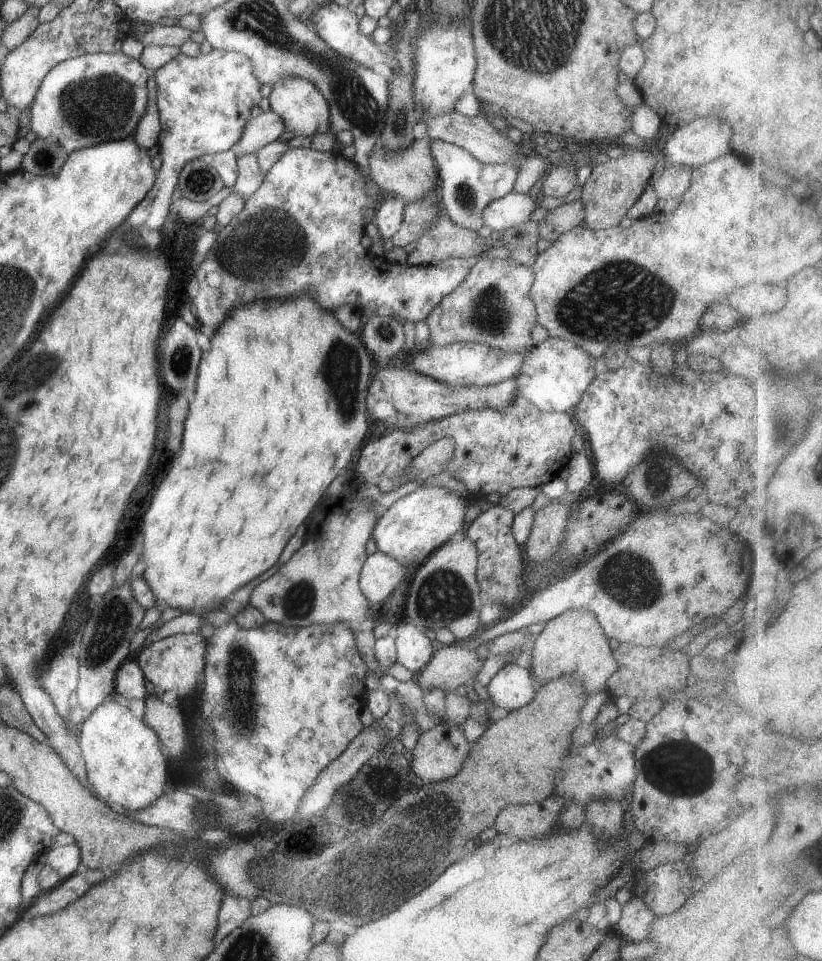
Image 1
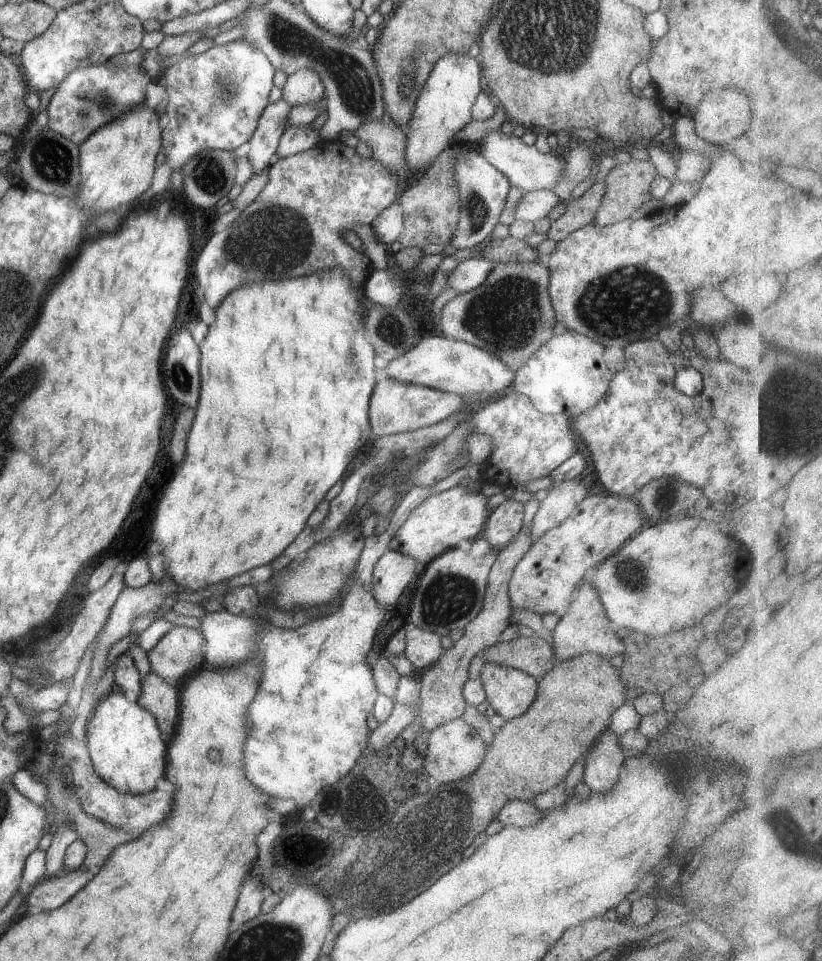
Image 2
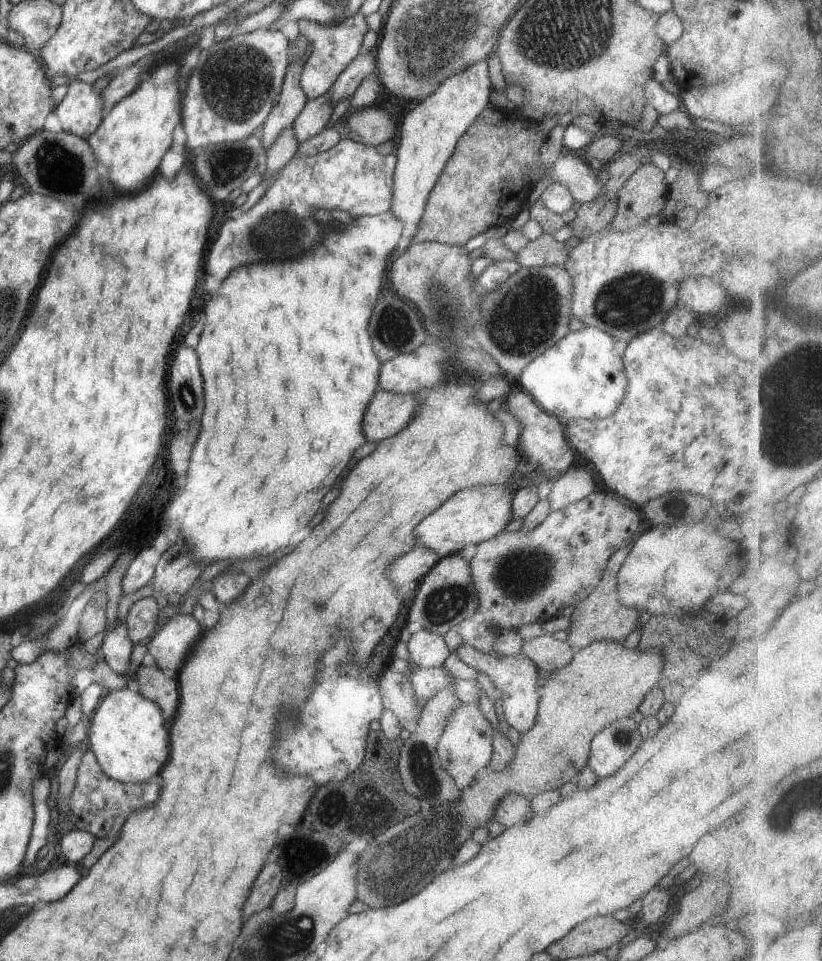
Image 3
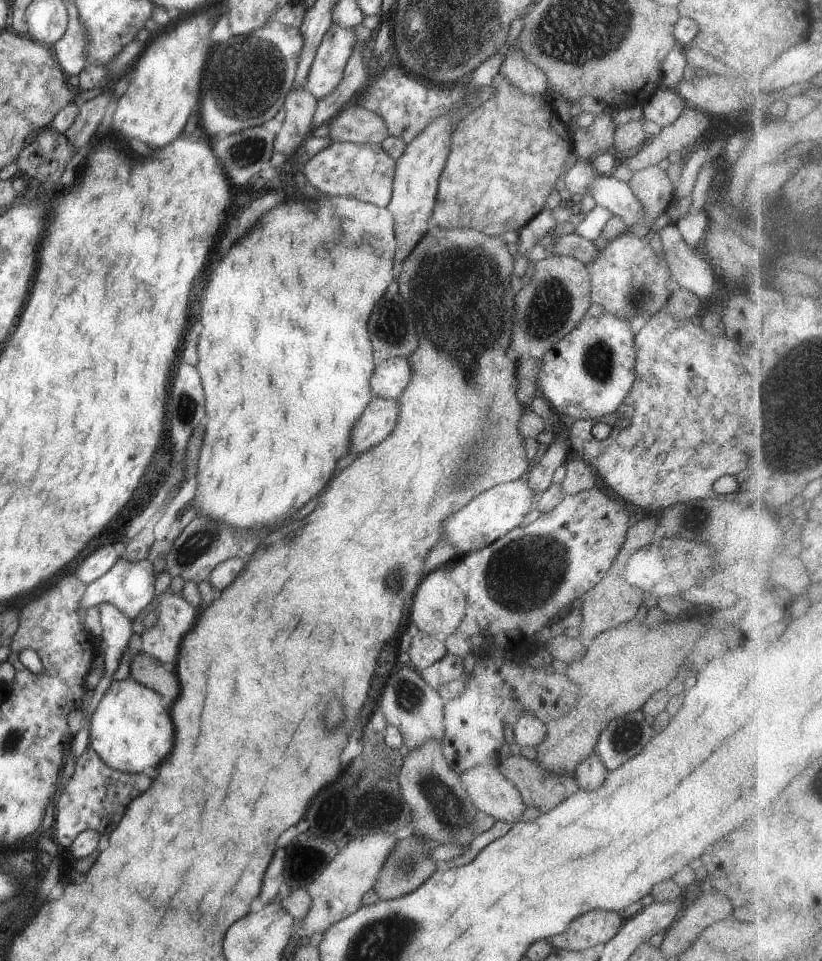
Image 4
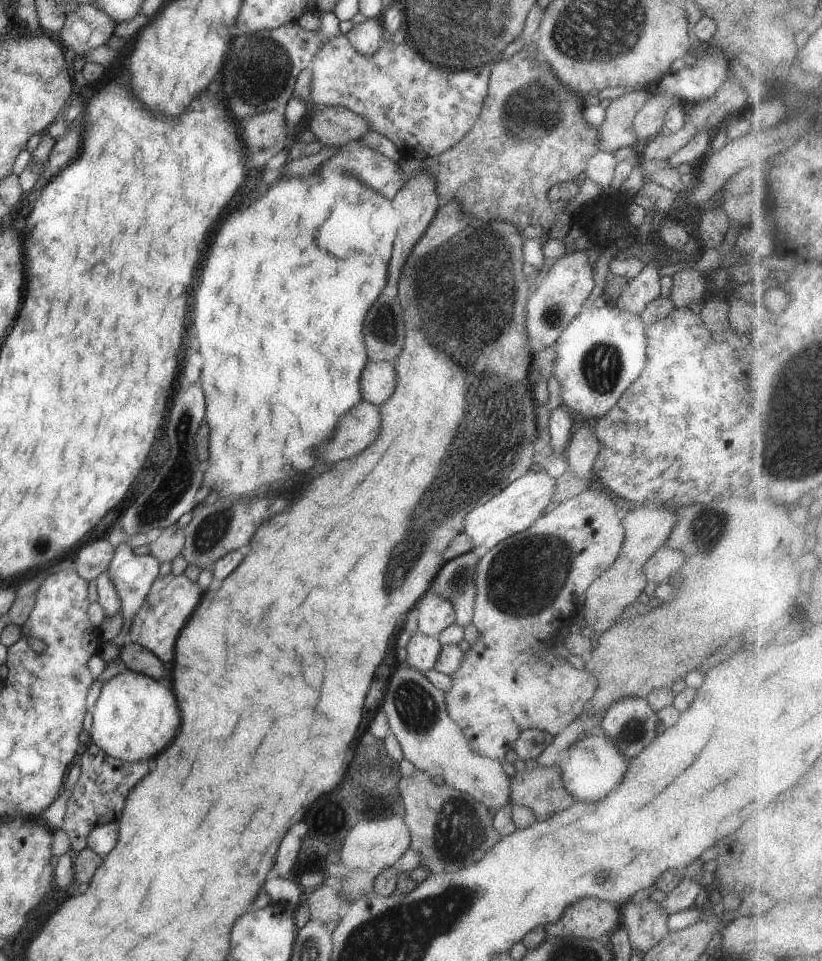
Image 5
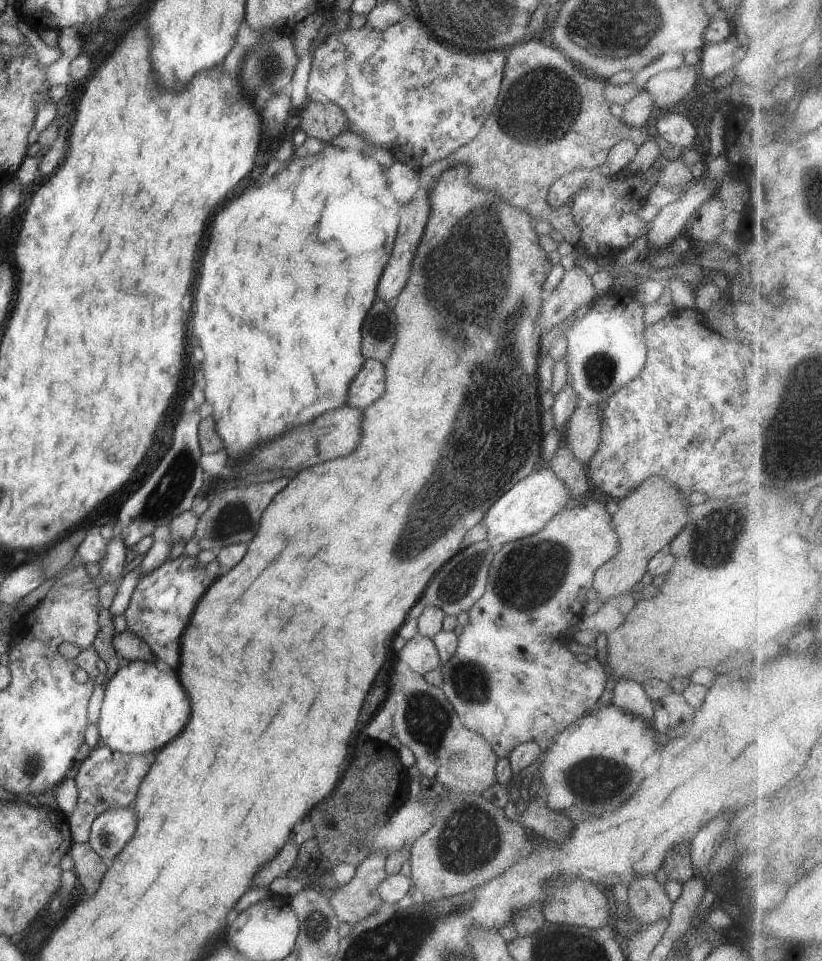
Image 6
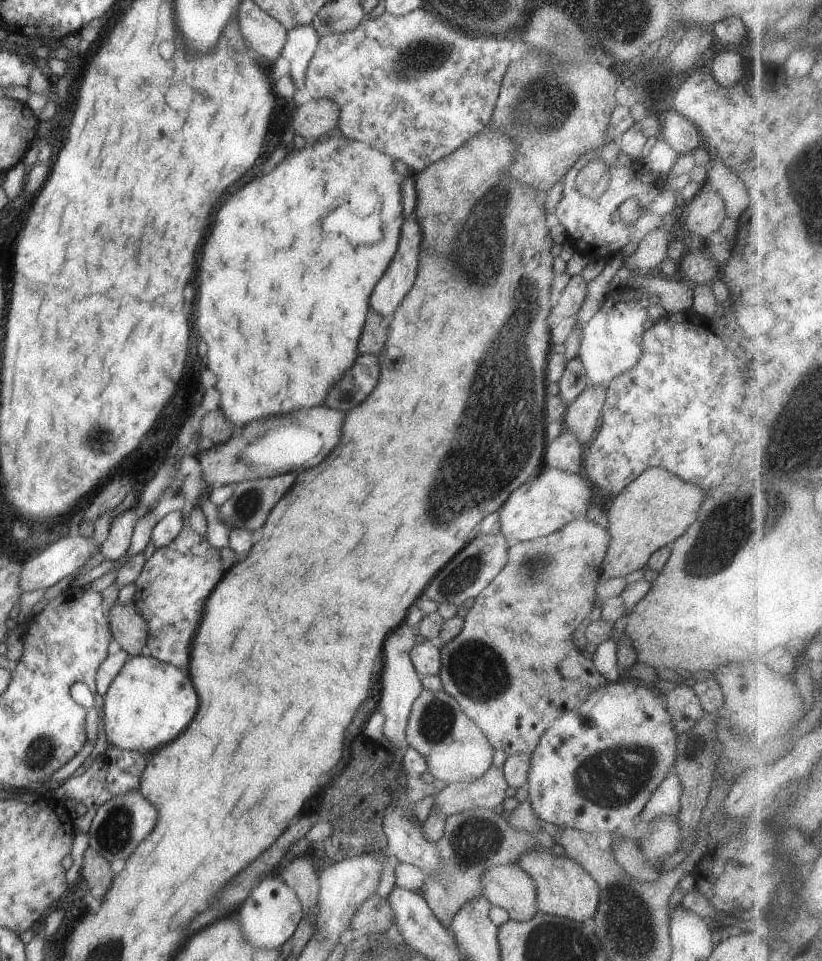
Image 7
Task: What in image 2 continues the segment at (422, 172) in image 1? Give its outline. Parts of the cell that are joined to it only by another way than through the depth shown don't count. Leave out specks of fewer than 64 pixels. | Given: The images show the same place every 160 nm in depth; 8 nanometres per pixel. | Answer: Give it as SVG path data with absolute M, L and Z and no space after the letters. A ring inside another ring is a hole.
M390 116L387 119L372 119L362 123L355 136L373 150L373 157L378 159L388 170L397 174L403 186L408 178L414 178L411 169L405 163L406 134Z

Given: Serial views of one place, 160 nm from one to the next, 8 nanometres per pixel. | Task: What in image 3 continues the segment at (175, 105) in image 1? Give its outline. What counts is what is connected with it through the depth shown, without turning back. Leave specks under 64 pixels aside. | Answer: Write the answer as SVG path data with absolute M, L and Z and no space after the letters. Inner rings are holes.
M256 29L234 34L201 52L181 96L180 129L188 149L233 143L248 138L258 126L263 126L285 79L291 58L289 42L280 30Z

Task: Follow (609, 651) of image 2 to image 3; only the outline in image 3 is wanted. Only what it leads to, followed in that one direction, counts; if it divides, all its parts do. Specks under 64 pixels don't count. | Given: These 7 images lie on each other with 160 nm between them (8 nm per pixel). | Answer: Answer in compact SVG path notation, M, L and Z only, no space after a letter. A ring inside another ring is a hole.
M630 539L609 558L606 570L598 586L575 606L574 612L571 614L572 624L568 630L568 636L569 641L576 648L588 646L592 641L602 639L625 640L628 634L638 626L638 611L624 606L617 593L617 580L620 567L630 550L632 550L634 543L634 539Z

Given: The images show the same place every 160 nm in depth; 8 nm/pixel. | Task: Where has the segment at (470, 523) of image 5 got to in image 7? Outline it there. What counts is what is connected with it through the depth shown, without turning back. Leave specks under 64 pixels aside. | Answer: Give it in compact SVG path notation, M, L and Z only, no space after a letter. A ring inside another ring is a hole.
M544 466L538 476L530 482L522 484L514 494L508 498L504 508L500 511L501 532L507 538L509 546L548 536L574 519L586 516L588 508L592 506L592 484L582 478L579 473L569 473L552 467Z

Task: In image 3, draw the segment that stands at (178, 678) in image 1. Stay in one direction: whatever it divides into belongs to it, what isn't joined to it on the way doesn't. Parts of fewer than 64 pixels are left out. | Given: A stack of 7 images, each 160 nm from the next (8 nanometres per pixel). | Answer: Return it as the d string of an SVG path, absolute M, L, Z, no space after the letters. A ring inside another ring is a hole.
M176 613L158 630L157 634L154 634L154 637L151 637L150 642L146 646L147 652L154 658L156 666L175 677L180 672L186 657L194 648L195 642L202 636L202 630L204 629L192 613Z

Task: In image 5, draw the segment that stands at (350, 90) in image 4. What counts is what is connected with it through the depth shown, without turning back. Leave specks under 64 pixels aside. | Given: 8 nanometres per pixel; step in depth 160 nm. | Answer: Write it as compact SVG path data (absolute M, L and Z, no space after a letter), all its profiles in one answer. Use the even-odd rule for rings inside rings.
M379 17L367 18L355 24L345 35L363 55L373 55L384 46L387 37L383 20Z

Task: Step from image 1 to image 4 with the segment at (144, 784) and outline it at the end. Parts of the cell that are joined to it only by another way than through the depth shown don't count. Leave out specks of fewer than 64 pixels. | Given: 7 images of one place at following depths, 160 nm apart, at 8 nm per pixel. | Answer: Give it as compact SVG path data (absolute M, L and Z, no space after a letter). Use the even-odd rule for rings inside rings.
M131 676L113 681L90 716L88 745L114 770L142 773L146 768L154 768L174 746L174 724L169 710L165 698Z

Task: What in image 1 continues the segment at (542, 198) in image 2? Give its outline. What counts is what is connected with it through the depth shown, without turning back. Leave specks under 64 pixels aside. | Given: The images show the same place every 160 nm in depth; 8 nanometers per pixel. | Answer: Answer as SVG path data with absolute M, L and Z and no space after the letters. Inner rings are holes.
M510 191L491 202L482 212L482 224L491 228L493 235L530 221L532 212L539 207L540 196Z

